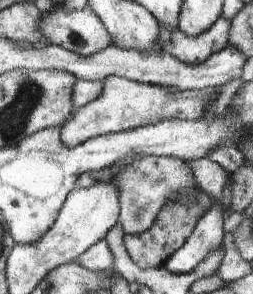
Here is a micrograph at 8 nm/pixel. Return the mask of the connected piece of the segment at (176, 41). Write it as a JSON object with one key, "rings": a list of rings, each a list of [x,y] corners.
{"rings":[[[225,17],[219,18],[203,35],[189,37],[183,33],[179,26],[177,29],[165,29],[159,25],[159,49],[180,59],[187,65],[203,63],[212,53],[223,51],[229,45],[229,29],[231,20]]]}

